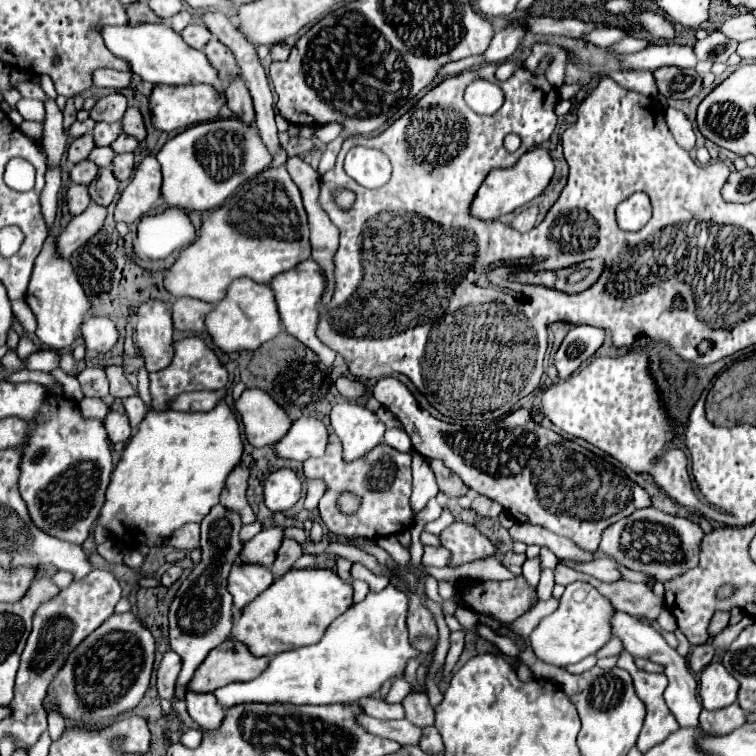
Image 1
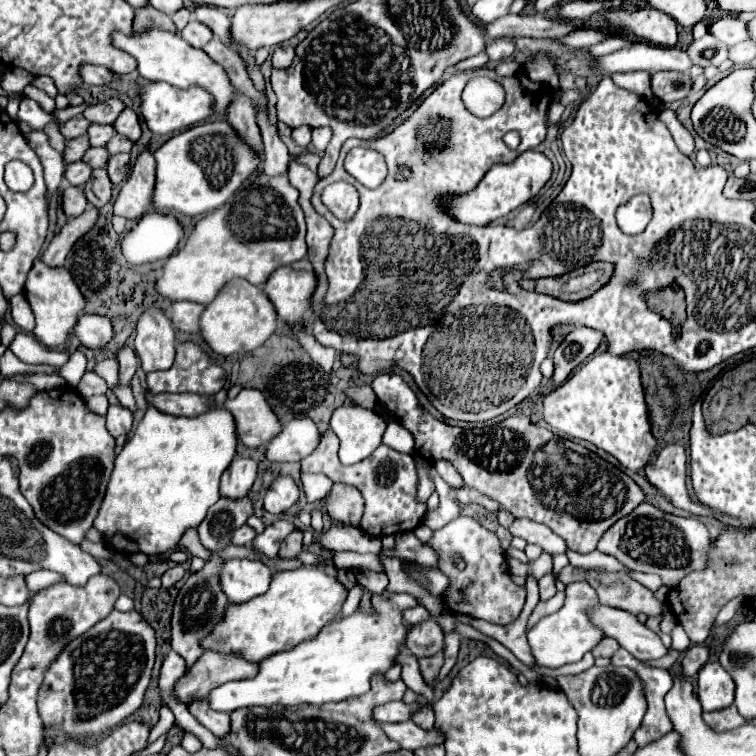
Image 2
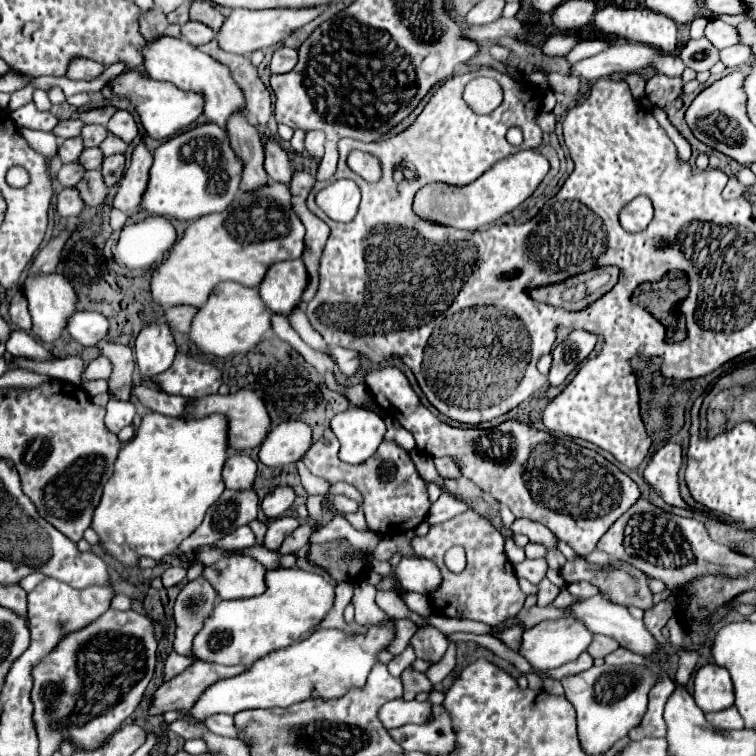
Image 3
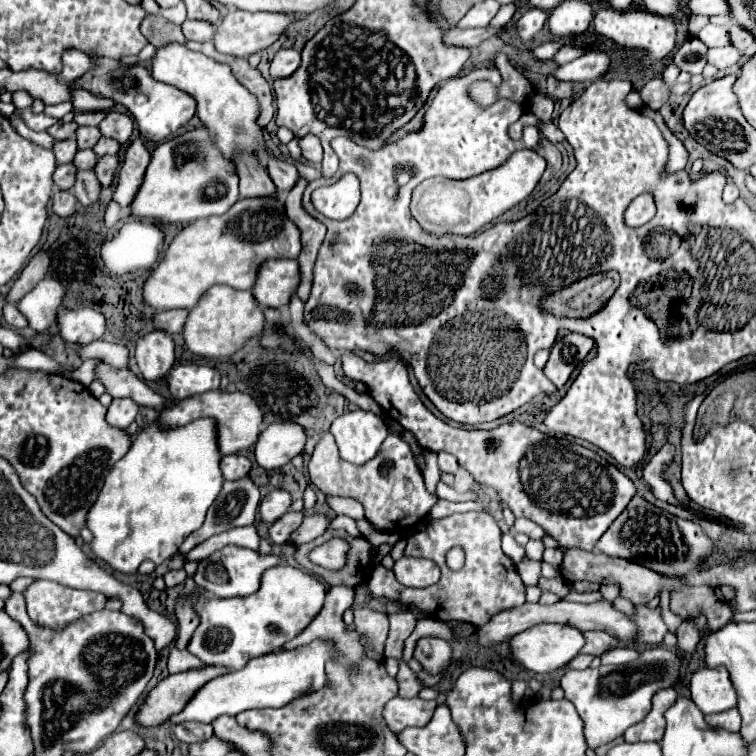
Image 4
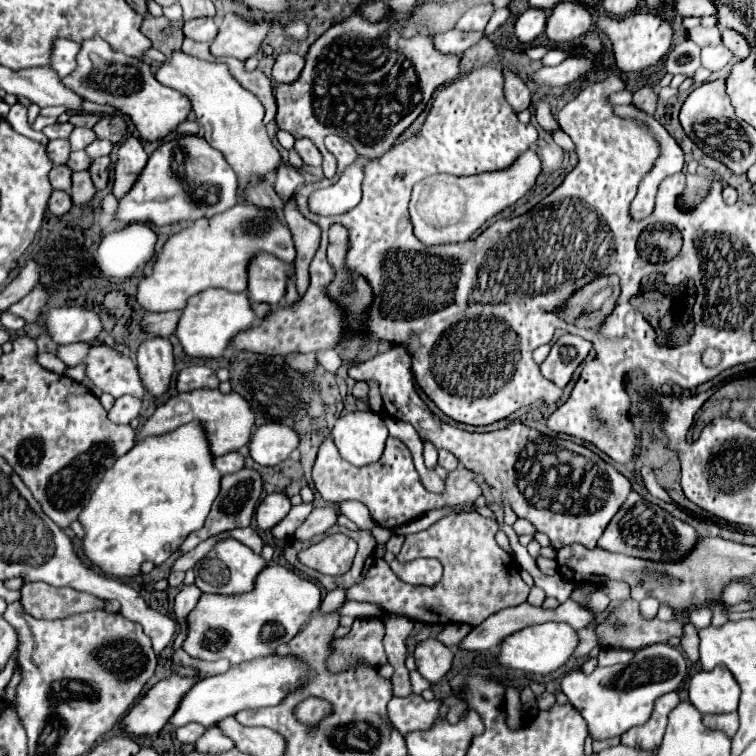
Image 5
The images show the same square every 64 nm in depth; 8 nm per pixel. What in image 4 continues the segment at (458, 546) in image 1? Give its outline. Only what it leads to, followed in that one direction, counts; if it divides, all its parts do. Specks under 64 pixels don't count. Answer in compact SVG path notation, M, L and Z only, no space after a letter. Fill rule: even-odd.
M486 512L452 514L440 520L430 520L424 530L408 536L404 556L426 556L434 560L442 570L440 582L432 588L408 588L394 578L392 570L378 564L366 582L368 594L372 598L388 598L392 602L400 602L406 608L418 608L432 620L470 622L474 626L486 624L496 612L502 612L504 608L516 608L526 602L526 586L518 576L514 562L502 552L500 536L502 532L496 520ZM456 546L460 546L466 556L462 570L450 570L446 564L446 552Z

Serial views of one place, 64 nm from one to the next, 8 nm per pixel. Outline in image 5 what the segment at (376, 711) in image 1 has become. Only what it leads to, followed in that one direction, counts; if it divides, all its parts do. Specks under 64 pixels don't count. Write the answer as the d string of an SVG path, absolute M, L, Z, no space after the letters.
M410 694L406 698L392 698L388 702L388 718L392 720L394 728L402 734L428 730L440 718L442 700L426 702L422 696Z

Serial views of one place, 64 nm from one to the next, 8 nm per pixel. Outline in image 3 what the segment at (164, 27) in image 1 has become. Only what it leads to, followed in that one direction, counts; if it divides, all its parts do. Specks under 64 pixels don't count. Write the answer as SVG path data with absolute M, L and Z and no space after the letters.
M158 38L156 42L148 44L144 50L144 64L146 64L146 72L150 78L154 80L166 80L172 82L174 86L178 86L180 90L190 90L196 94L202 94L204 100L204 116L208 122L218 124L220 128L226 130L226 122L232 114L236 112L244 112L246 110L246 98L244 92L240 90L240 86L232 80L230 70L216 62L214 58L210 58L208 54L200 52L198 48L194 48L192 44L188 44L186 40L178 40L178 38Z

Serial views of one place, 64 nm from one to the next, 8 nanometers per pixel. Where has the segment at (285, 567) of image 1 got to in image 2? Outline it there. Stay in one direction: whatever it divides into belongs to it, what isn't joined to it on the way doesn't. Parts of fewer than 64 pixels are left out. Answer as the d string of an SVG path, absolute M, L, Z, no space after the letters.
M294 530L280 546L282 558L294 558L302 550L302 530Z

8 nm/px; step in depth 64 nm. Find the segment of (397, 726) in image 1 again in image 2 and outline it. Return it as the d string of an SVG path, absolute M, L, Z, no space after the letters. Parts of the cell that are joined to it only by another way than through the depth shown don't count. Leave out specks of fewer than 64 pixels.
M412 720L404 724L380 724L386 732L386 736L394 742L400 744L404 750L416 750L416 748L426 748L426 746L436 746L444 742L444 734L436 728L432 730L422 730L416 726Z

